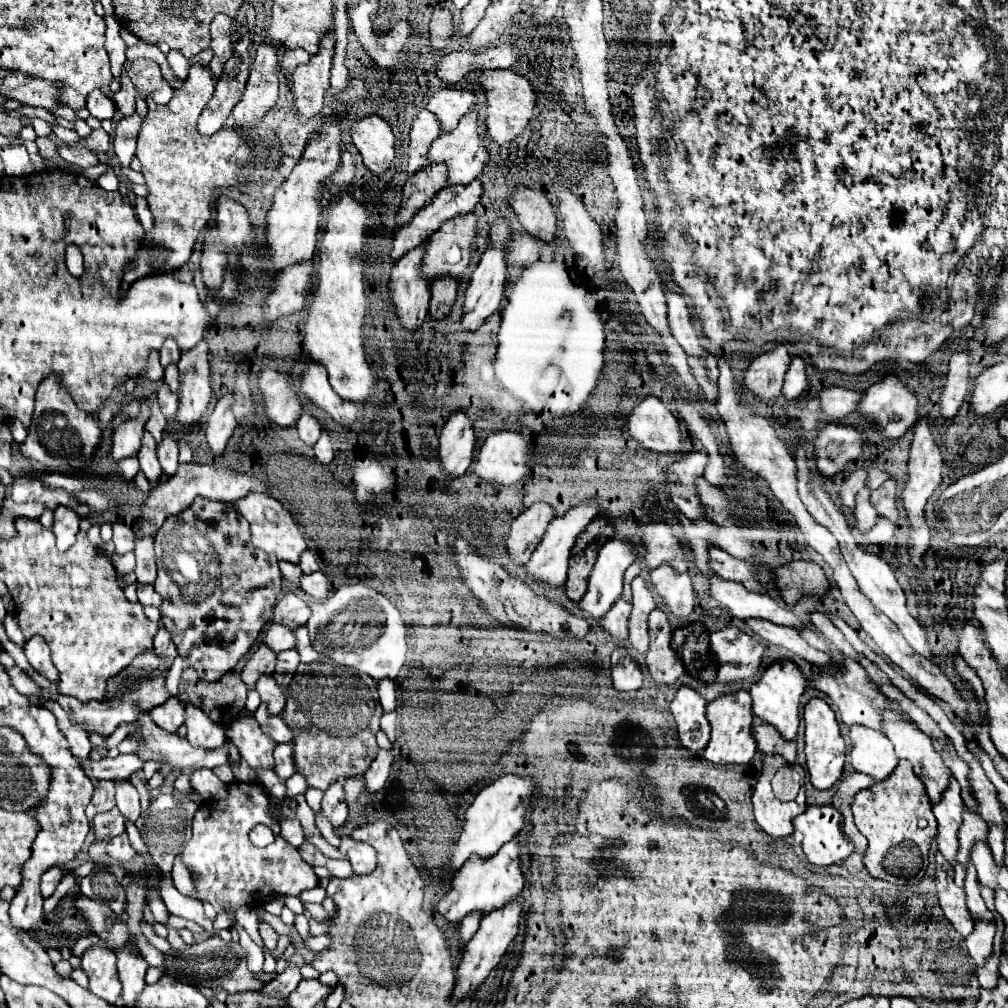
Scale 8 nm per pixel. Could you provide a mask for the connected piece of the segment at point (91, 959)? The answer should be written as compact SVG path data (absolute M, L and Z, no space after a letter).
M93 945L83 953L81 959L81 969L89 977L89 991L95 993L97 997L117 1003L121 995L121 983L117 975L117 959L115 951L107 947Z

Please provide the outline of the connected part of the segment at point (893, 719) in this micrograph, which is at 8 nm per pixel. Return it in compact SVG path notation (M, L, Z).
M885 713L885 727L883 727L883 733L891 739L891 743L895 745L895 753L899 759L907 759L911 761L913 765L913 771L921 777L921 781L925 783L925 789L927 789L927 795L933 803L939 803L939 795L943 795L943 791L947 789L947 783L951 783L953 779L953 773L951 769L943 763L943 757L933 749L933 743L931 739L921 733L919 729L911 727L909 723L901 721L895 713Z

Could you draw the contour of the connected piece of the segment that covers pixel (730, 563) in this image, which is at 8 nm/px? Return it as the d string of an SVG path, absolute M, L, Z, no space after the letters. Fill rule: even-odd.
M711 547L709 557L711 557L711 567L719 577L723 577L727 581L739 581L749 591L765 593L765 587L757 581L755 573L753 573L753 561L735 559L735 557L731 557L727 551L723 551L719 547Z

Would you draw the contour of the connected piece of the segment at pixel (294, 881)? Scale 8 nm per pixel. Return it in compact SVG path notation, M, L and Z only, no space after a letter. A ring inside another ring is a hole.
M229 783L227 799L209 801L209 815L195 815L193 837L181 853L181 859L189 871L199 873L199 881L195 883L197 899L209 901L217 911L251 905L251 897L261 901L261 897L273 895L299 895L303 889L311 889L319 881L313 873L313 867L301 859L299 851L277 835L279 823L271 815L271 803L267 795L261 795L259 803L255 803L249 793L265 793L265 789L259 783ZM257 823L267 827L271 825L275 831L273 845L259 849L251 843L249 831Z

